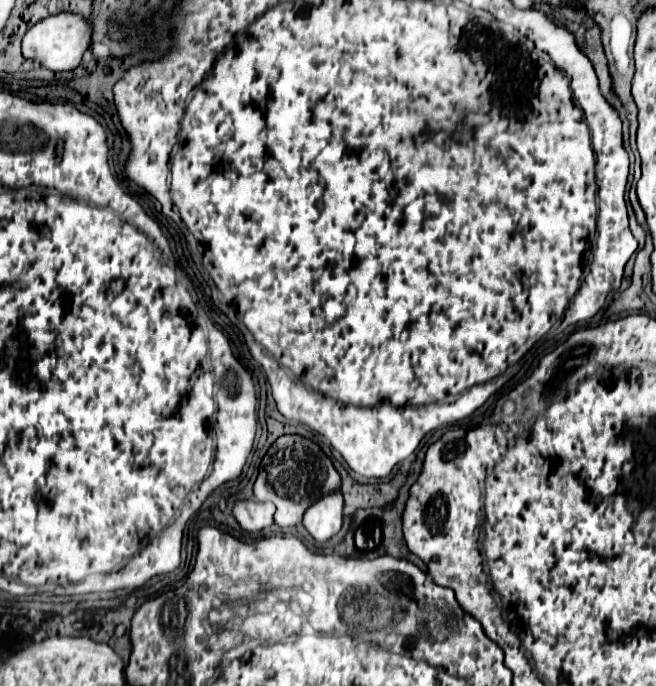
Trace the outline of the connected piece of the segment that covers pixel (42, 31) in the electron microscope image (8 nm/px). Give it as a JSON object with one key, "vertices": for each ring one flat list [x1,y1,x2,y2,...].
{"vertices":[[60,12,56,16,50,16,36,26,32,26,24,40,22,40,22,54,28,60,36,60,40,66,52,70,52,72,68,72,80,66,84,52,90,46,90,32,92,26,86,22,80,14,72,12]]}

